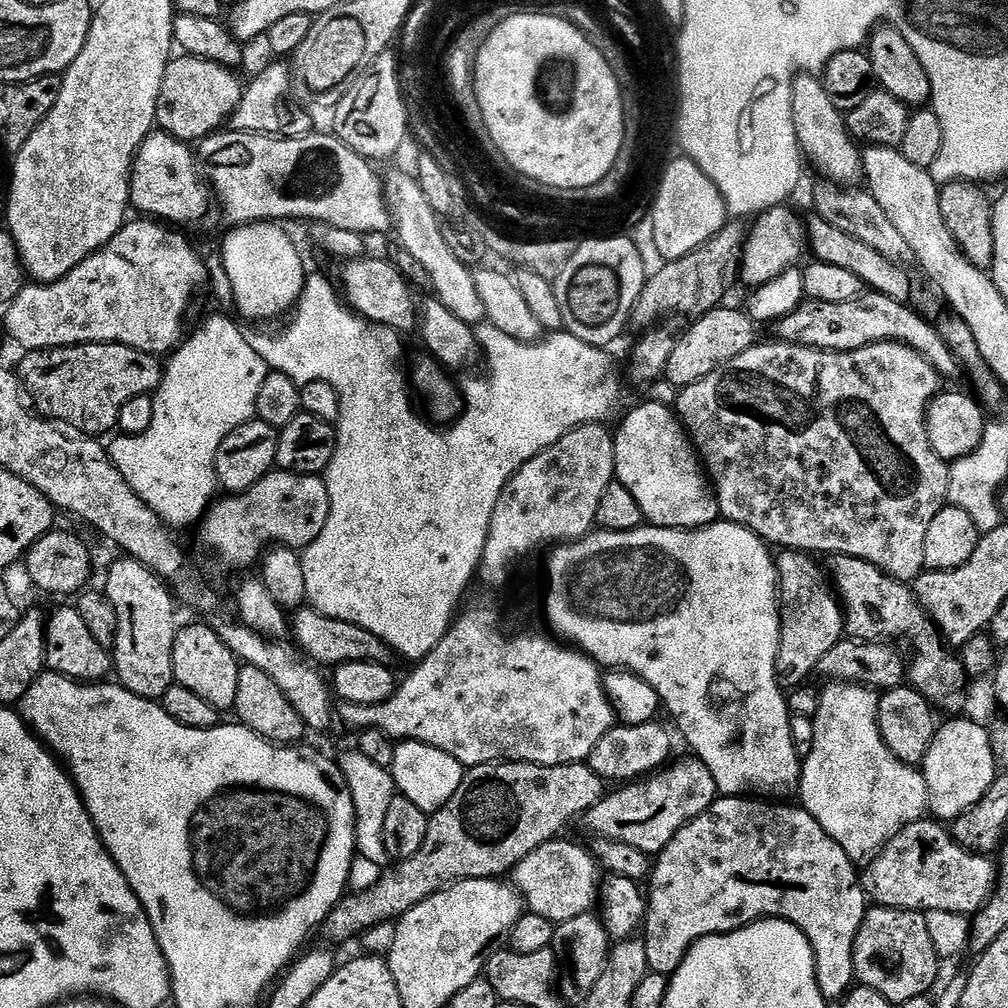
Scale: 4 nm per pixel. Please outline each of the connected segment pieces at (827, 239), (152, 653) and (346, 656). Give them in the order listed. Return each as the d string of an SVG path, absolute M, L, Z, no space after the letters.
M813 215L811 219L812 225L809 228L807 225L806 228L808 235L806 244L810 252L816 255L813 257L819 263L838 266L841 270L850 270L850 274L854 274L864 283L865 289L881 292L903 304L913 299L912 276L907 272L909 269L905 265L895 264L890 258L882 258L878 250L866 246L866 242L858 242L858 238L850 238L846 230L838 230L838 226L830 226L830 222L826 222L820 216Z
M119 559L109 566L108 577L102 584L103 592L114 602L114 614L118 614L118 634L110 652L114 676L130 694L159 701L174 682L176 600L165 580L155 576L142 562Z
M311 606L295 609L291 613L290 636L295 647L317 666L325 666L324 664L335 666L346 662L391 665L394 660L392 648L386 646L386 642L382 642L378 634L370 634L370 630L362 630L362 626L354 626L354 622L342 622L338 618L330 618Z

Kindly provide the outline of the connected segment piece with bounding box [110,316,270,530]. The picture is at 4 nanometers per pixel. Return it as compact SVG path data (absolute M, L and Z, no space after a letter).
M210 317L193 336L191 333L181 343L180 347L171 353L170 359L172 361L169 364L165 363L163 365L160 386L152 396L152 401L154 402L154 419L150 421L150 430L146 430L137 436L117 435L117 440L113 444L110 444L110 455L113 466L120 471L122 478L126 478L126 482L134 490L134 494L138 494L138 498L142 498L142 502L146 502L146 506L150 506L150 510L154 510L154 514L158 514L158 518L162 518L165 524L173 530L184 528L187 524L196 526L203 521L208 509L212 507L218 496L218 481L216 479L218 446L222 446L222 438L226 438L226 434L230 434L230 430L242 426L256 415L256 399L262 390L262 382L266 382L270 369L266 362L262 362L262 358L258 358L257 352L254 351L254 346L250 346L250 342L246 342L244 334L245 329L243 327L239 328L230 317Z

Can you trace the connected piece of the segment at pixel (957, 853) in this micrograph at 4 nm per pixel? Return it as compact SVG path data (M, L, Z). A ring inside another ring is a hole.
M925 818L904 828L885 848L880 849L874 860L876 865L868 873L863 873L862 883L867 895L881 908L901 908L923 913L950 910L954 914L971 917L991 900L996 890L998 868L993 861L991 864L988 860L991 859L987 855L968 852L958 841L953 840L951 831L943 823Z

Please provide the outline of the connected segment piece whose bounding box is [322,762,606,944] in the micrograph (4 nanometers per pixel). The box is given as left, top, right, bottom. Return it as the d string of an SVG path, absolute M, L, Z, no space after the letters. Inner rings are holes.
M501 762L469 768L465 771L458 790L454 790L454 798L450 798L450 802L446 802L446 806L442 806L437 812L431 813L422 848L408 860L401 860L395 866L389 867L384 872L385 876L373 888L368 888L365 892L353 891L351 894L345 894L324 919L322 933L334 943L344 944L355 936L363 937L387 925L384 924L387 920L395 921L406 915L414 906L426 902L426 898L450 887L451 884L457 884L459 880L507 877L516 864L526 858L526 854L534 854L538 846L557 839L563 833L560 831L571 820L579 821L605 795L604 777L598 775L587 762L558 766Z

